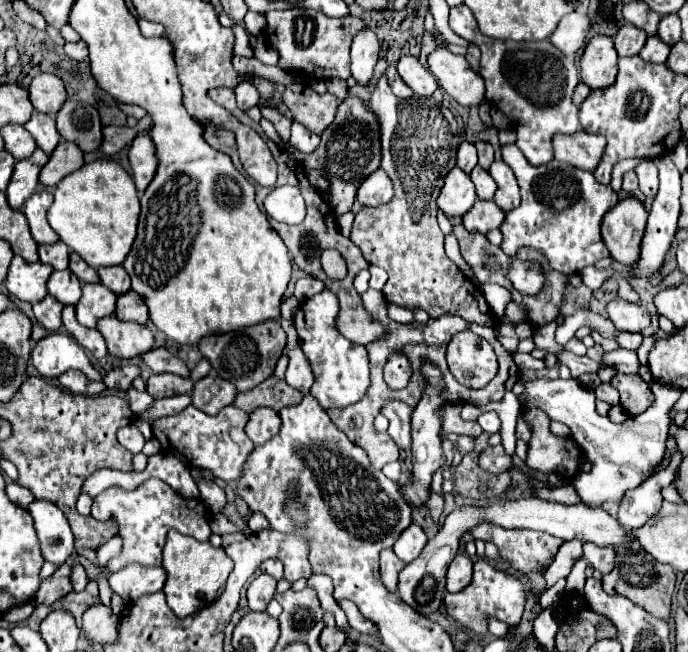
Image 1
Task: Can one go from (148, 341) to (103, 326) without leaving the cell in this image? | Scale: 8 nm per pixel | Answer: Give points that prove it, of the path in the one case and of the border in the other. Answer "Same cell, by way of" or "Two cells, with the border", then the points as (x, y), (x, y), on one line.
Same cell, by way of (126, 330)

